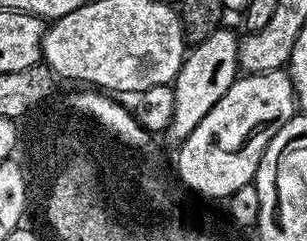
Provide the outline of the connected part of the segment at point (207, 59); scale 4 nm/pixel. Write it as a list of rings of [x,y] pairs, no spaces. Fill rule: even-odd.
[[[228,27],[216,29],[214,35],[210,35],[210,39],[202,39],[202,43],[187,50],[182,67],[172,85],[176,110],[166,133],[167,136],[173,137],[173,142],[179,143],[187,139],[190,131],[194,131],[194,127],[198,127],[198,123],[206,119],[210,107],[214,107],[214,103],[218,103],[218,99],[222,99],[222,95],[230,91],[240,69],[239,50],[240,42],[237,34],[232,34]]]

